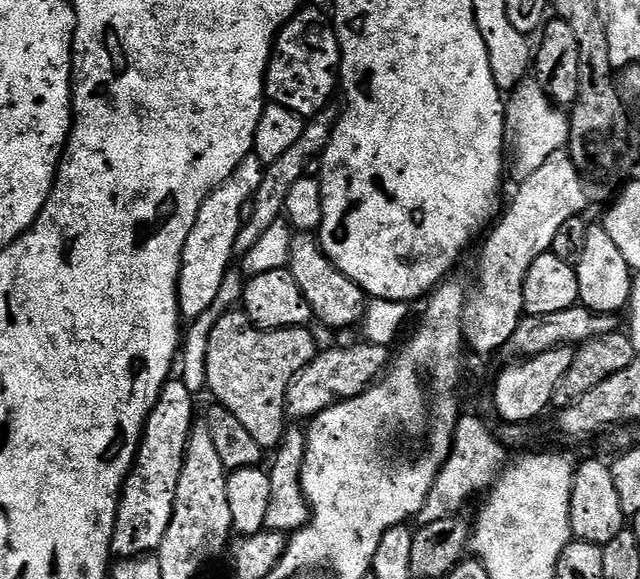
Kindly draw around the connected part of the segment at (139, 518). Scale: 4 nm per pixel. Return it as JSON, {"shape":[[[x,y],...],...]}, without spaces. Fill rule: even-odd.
{"shape":[[[170,379],[162,387],[158,403],[152,408],[148,421],[144,424],[144,436],[140,438],[136,464],[133,465],[131,473],[124,480],[123,489],[120,490],[120,502],[112,536],[112,553],[117,558],[143,557],[155,554],[159,550],[162,539],[166,535],[166,527],[170,527],[170,519],[174,511],[174,495],[178,491],[178,475],[182,475],[182,463],[186,459],[188,450],[188,437],[198,417],[196,401],[197,398],[189,391],[184,381]]]}

